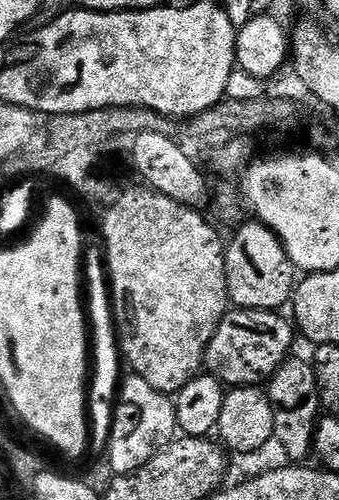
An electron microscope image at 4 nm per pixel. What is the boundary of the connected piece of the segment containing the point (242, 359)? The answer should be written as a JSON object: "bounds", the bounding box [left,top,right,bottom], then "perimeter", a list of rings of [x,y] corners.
{"bounds":[203,308,297,387],"perimeter":[[[232,308],[223,316],[217,331],[209,339],[209,345],[203,356],[206,372],[223,382],[224,386],[227,387],[238,387],[241,385],[262,386],[293,353],[291,344],[294,343],[295,337],[297,338],[297,329],[290,320],[287,322],[282,317],[283,315],[282,312],[273,309]]]}

